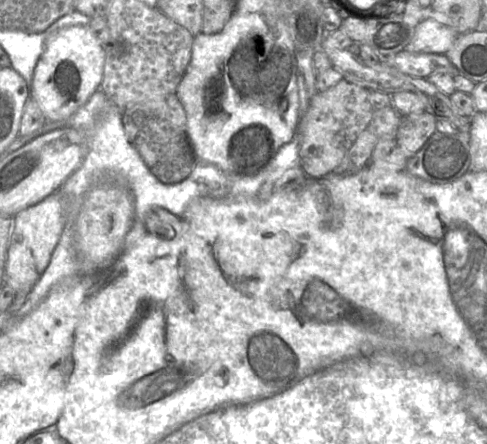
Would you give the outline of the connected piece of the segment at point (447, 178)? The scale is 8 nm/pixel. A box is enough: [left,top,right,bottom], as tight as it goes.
[406,131,470,183]

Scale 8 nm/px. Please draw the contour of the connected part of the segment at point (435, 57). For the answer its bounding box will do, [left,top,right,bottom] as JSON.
[383,50,459,78]

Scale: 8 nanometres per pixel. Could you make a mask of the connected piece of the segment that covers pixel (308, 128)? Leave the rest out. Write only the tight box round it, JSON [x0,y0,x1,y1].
[298,78,374,178]

